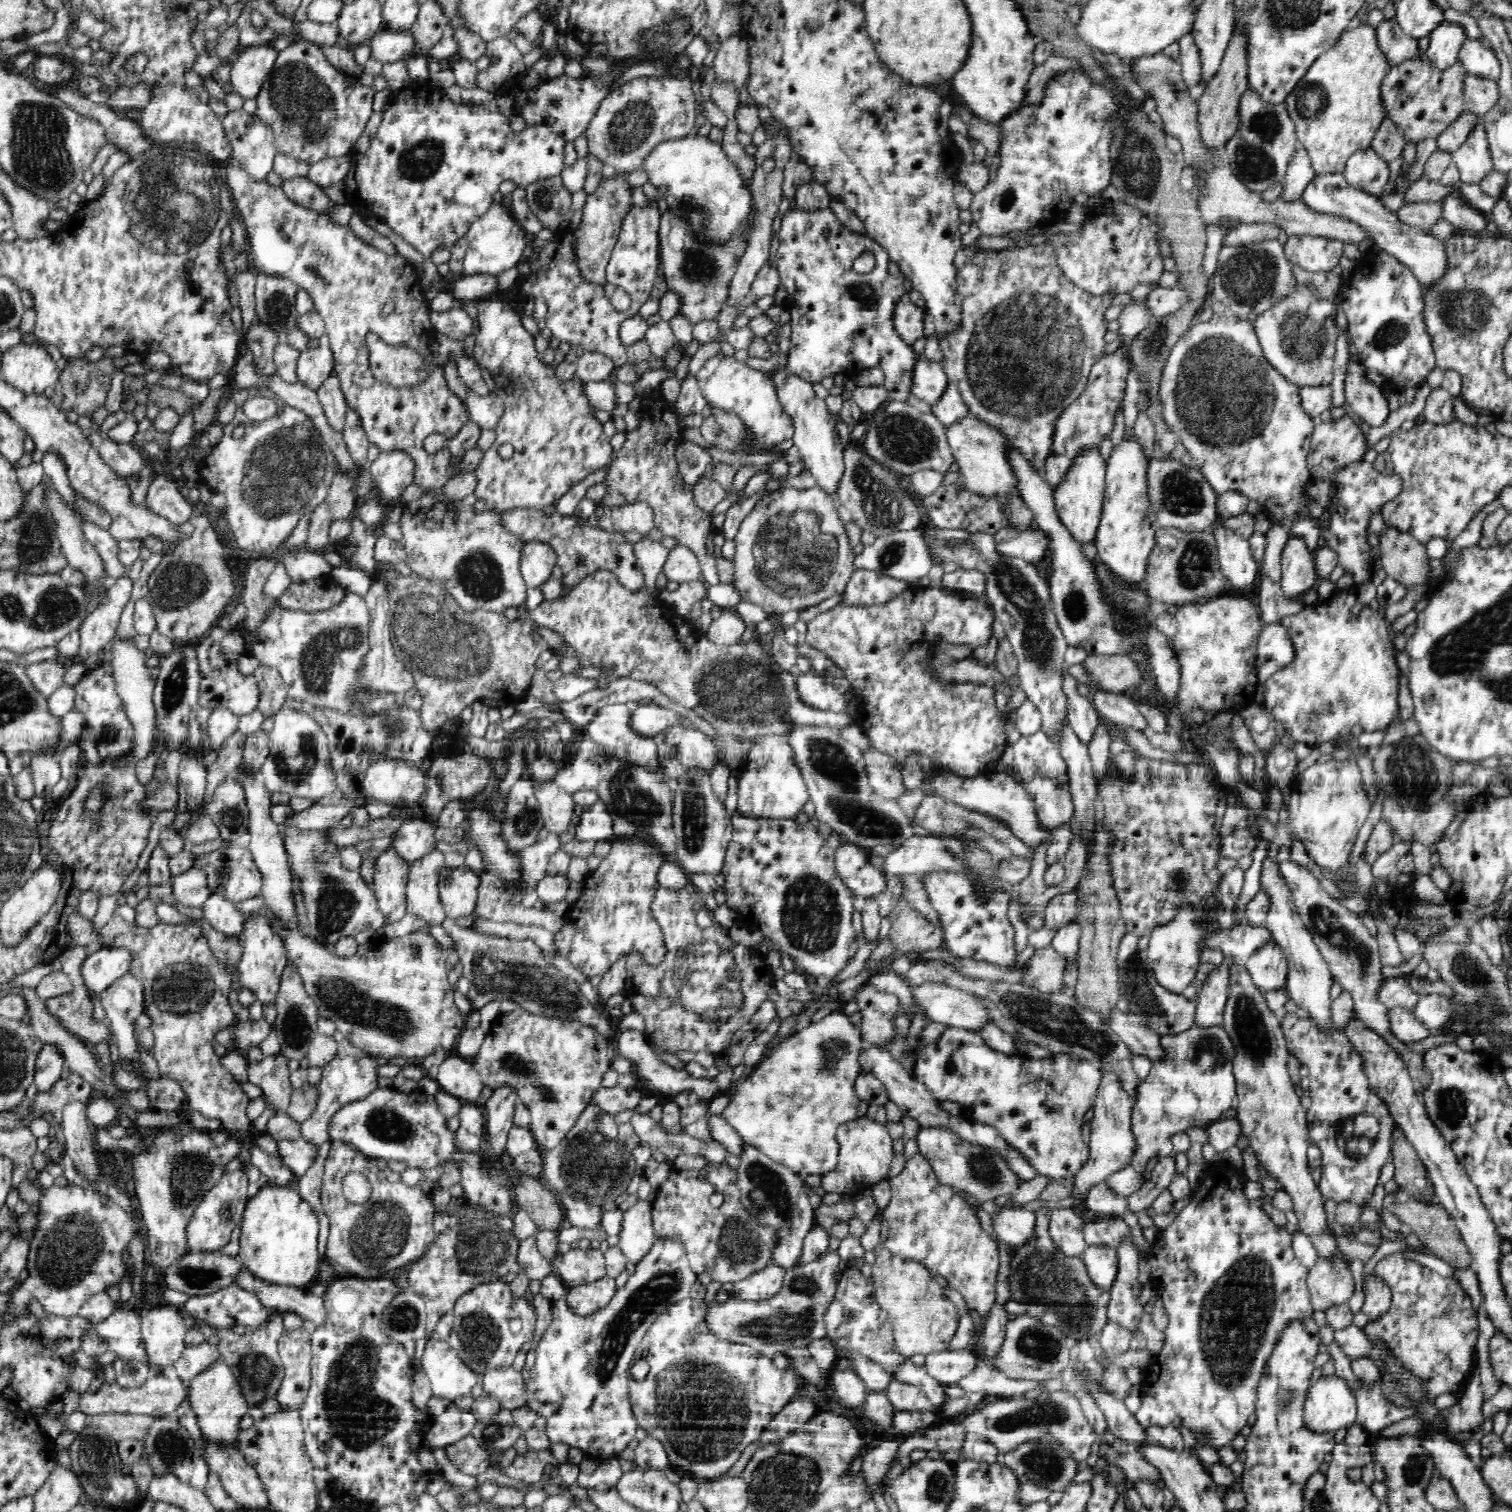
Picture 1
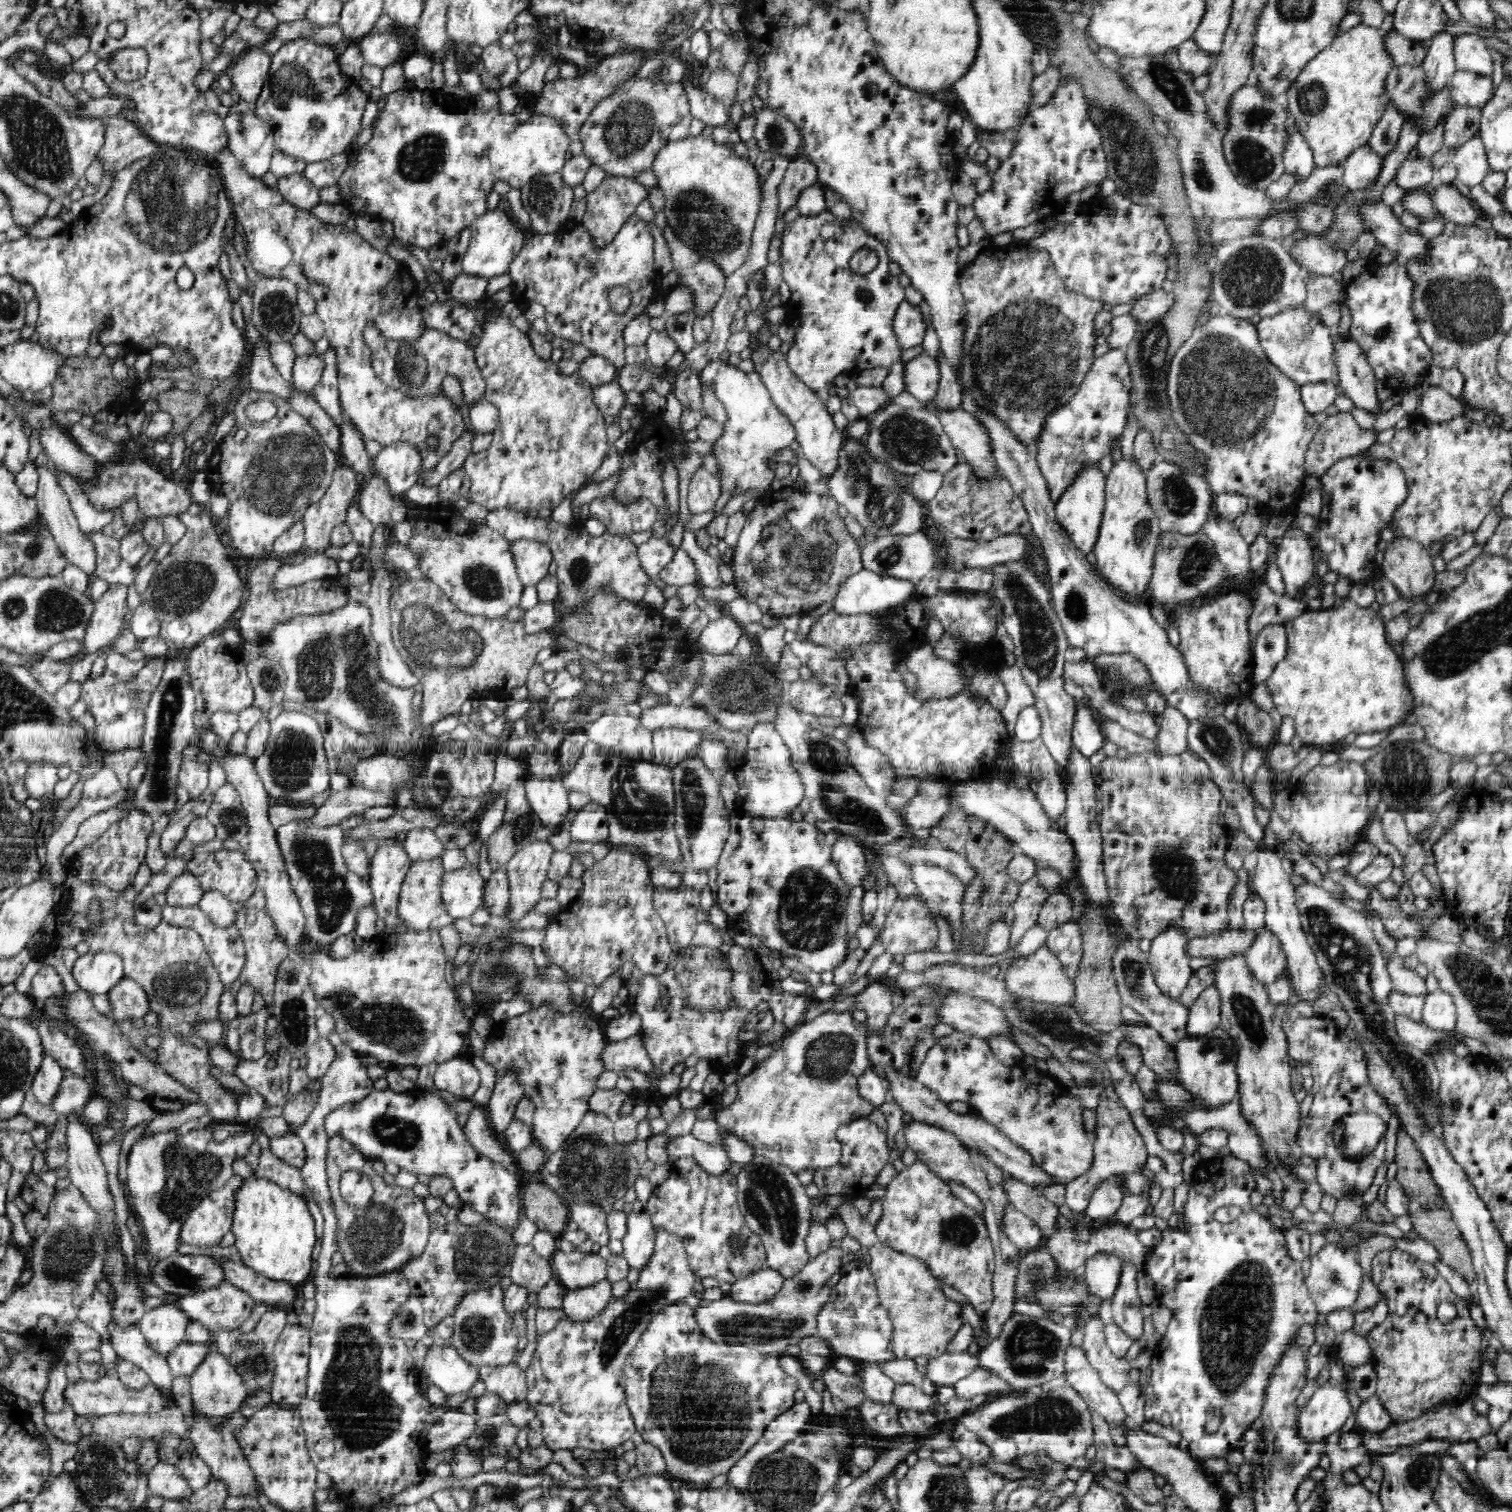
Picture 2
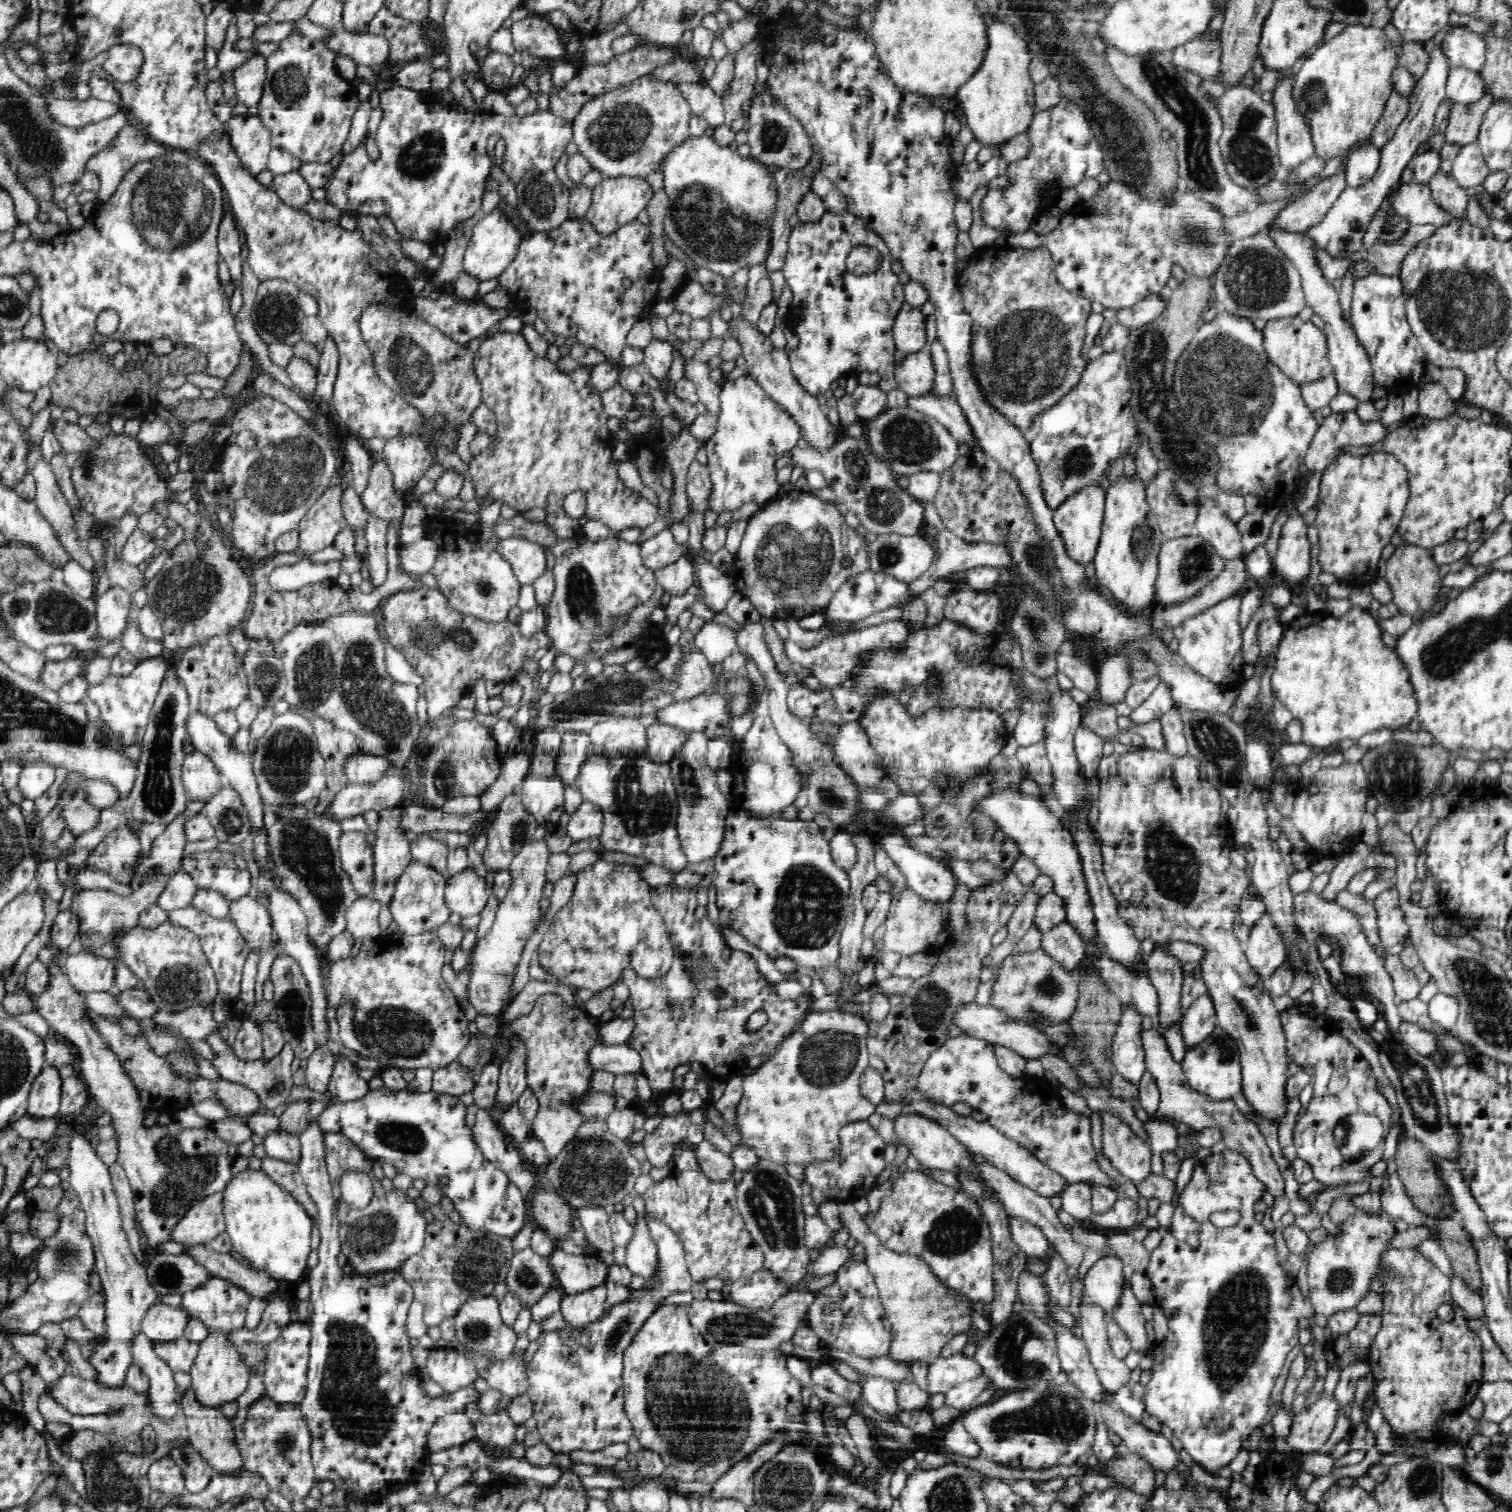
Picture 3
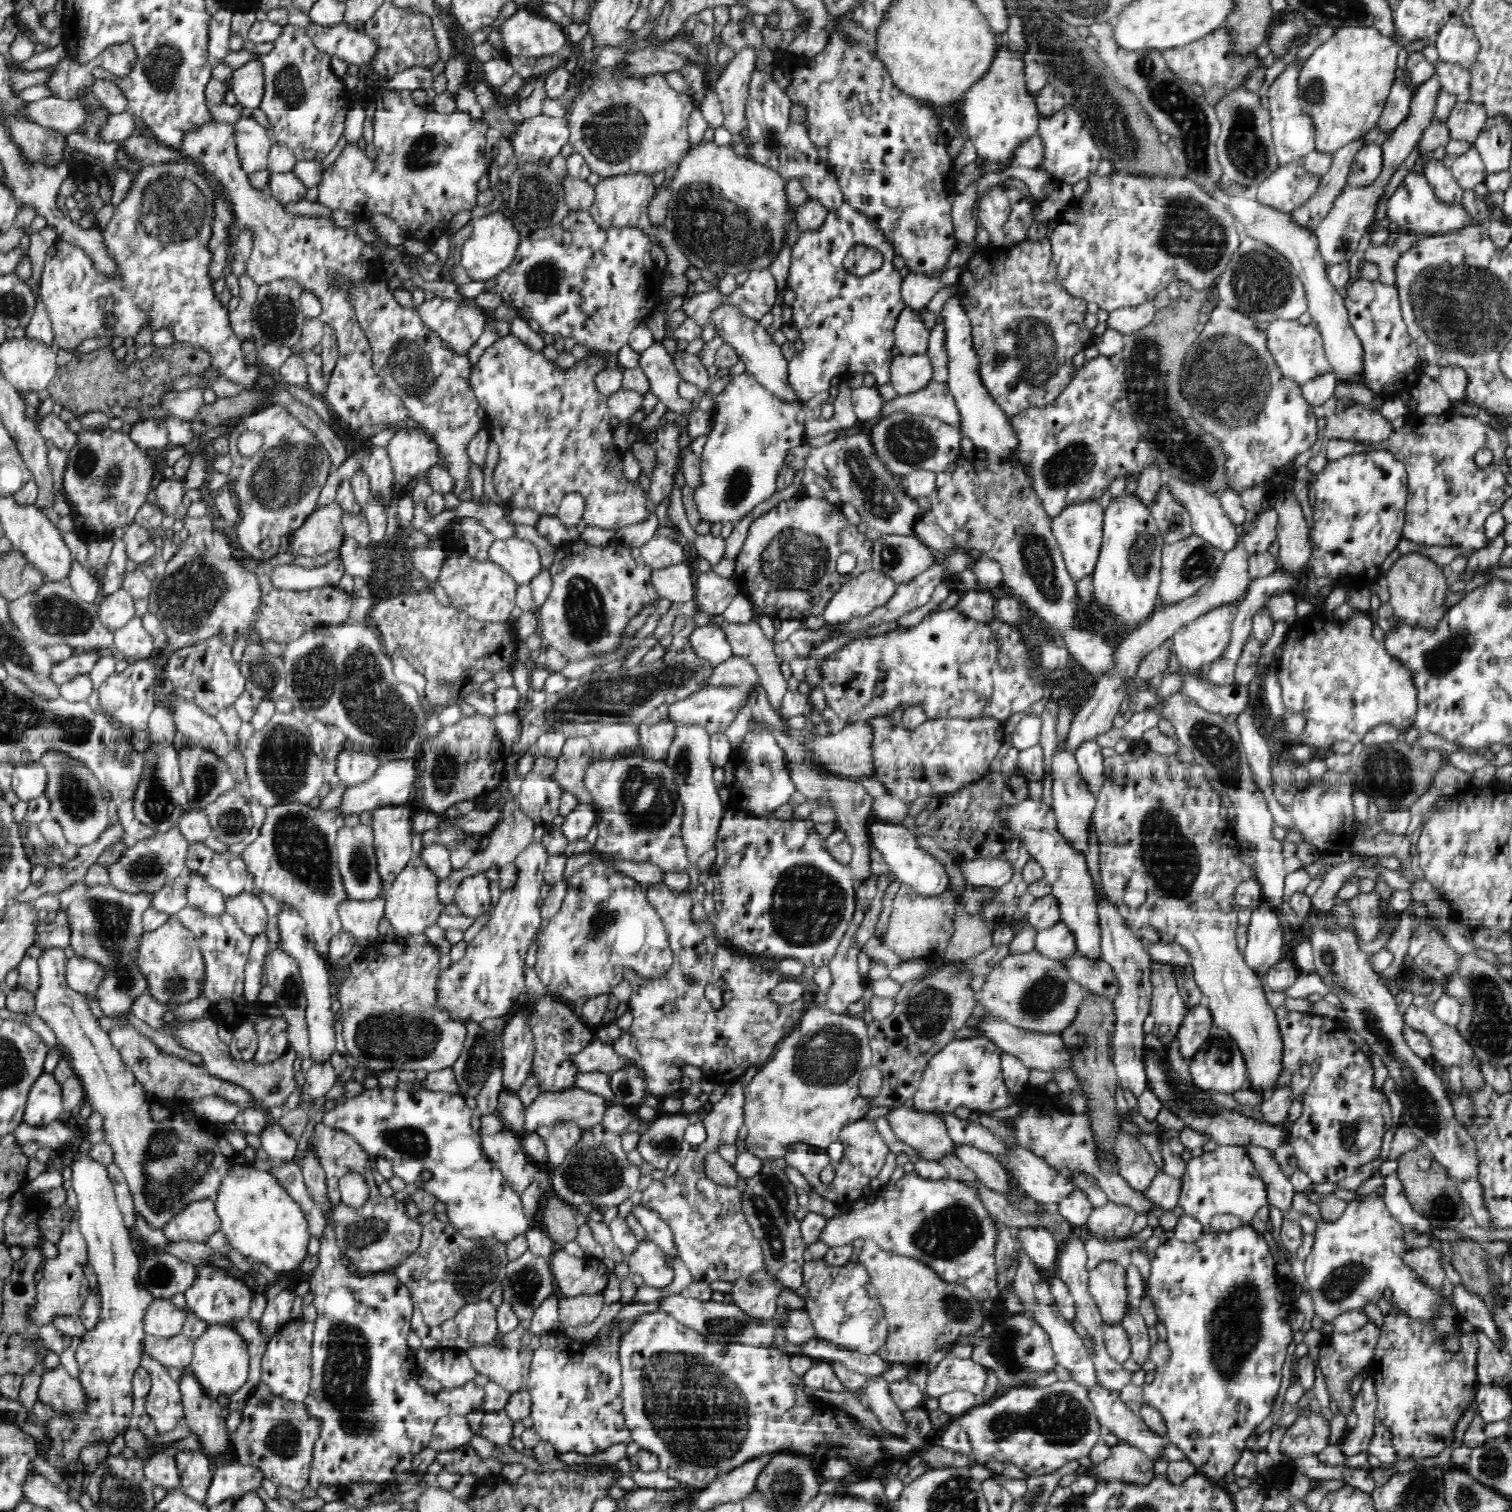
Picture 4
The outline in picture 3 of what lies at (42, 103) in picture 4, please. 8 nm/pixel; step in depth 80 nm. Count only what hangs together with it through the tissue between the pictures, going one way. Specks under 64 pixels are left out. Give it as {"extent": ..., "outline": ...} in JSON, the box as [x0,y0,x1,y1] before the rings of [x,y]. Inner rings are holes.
{"extent":[49,97,117,127],"outline":[[[93,97],[84,101],[50,99],[49,104],[52,117],[56,117],[60,123],[74,127],[96,124],[117,111],[114,103]]]}

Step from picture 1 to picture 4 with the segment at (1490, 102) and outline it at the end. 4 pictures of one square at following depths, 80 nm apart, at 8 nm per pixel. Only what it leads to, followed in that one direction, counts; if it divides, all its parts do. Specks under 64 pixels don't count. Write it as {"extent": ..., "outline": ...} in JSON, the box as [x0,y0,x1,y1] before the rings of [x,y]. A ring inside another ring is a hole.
{"extent":[1434,60,1472,100],"outline":[[[1440,60],[1434,65],[1443,92],[1448,95],[1456,95],[1459,100],[1467,100],[1470,95],[1470,80],[1472,80],[1469,69]]]}

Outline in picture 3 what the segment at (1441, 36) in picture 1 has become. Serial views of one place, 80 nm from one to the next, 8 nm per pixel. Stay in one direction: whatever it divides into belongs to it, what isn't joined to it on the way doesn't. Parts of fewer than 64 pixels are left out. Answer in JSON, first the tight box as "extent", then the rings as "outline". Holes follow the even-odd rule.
{"extent":[1306,46,1450,259],"outline":[[[1441,46],[1431,55],[1430,62],[1425,70],[1425,74],[1420,78],[1415,94],[1410,96],[1409,110],[1406,118],[1398,125],[1394,136],[1381,148],[1381,159],[1376,174],[1366,184],[1347,187],[1340,193],[1336,202],[1329,208],[1325,218],[1312,228],[1306,231],[1306,235],[1334,258],[1350,259],[1352,254],[1360,250],[1362,237],[1366,232],[1380,204],[1389,194],[1390,189],[1400,179],[1402,170],[1408,166],[1417,152],[1417,148],[1428,139],[1435,122],[1436,110],[1439,104],[1445,100],[1446,86],[1448,82],[1448,69],[1450,64],[1447,56],[1442,52]]]}

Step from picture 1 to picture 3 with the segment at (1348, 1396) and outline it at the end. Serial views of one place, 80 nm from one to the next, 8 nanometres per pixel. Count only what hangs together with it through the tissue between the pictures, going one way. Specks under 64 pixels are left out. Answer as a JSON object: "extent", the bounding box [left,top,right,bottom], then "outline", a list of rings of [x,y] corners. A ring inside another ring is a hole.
{"extent":[1290,1396,1338,1452],"outline":[[[1322,1396],[1310,1410],[1294,1416],[1290,1448],[1302,1452],[1321,1452],[1337,1426],[1338,1404],[1332,1396]]]}

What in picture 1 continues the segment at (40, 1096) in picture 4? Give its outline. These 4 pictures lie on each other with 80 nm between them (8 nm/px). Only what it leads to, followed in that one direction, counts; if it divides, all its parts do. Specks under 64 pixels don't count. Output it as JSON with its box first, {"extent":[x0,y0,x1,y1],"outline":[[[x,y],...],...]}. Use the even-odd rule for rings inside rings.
{"extent":[34,1045,64,1092],"outline":[[[44,1045],[36,1060],[34,1086],[39,1092],[52,1088],[52,1084],[60,1080],[64,1057],[54,1046]]]}

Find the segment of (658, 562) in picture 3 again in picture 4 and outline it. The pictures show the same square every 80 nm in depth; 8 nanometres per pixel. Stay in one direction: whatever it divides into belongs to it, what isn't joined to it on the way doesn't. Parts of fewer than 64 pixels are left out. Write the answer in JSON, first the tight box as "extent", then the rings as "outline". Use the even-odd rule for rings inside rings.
{"extent":[639,534,687,570],"outline":[[[658,534],[639,549],[644,563],[651,570],[666,569],[681,564],[682,560],[687,560],[687,547],[683,547],[676,540],[670,540]]]}

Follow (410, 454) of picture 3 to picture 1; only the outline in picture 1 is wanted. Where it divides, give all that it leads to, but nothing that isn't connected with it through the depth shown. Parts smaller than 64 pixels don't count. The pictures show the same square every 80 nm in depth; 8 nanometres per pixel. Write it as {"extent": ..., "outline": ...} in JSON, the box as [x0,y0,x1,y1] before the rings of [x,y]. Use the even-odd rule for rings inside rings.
{"extent":[370,451,414,502],"outline":[[[382,451],[370,469],[374,488],[384,502],[399,498],[414,483],[414,460],[403,452]]]}

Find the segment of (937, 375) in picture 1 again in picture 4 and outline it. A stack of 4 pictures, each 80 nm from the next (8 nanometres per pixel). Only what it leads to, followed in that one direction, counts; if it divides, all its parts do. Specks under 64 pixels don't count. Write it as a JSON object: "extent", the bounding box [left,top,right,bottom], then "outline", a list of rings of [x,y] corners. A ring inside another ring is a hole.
{"extent":[890,354,933,395],"outline":[[[927,354],[897,355],[890,365],[890,380],[899,395],[921,390],[933,379],[933,366]]]}

